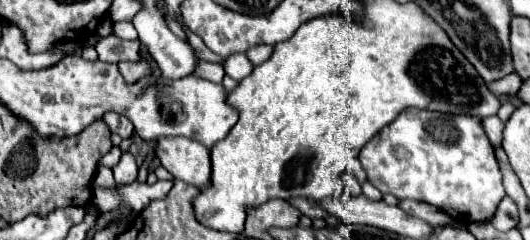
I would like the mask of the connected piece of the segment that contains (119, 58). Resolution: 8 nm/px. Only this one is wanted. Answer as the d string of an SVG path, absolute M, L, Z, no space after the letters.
M107 36L97 44L97 54L103 62L123 62L123 60L137 62L139 48L141 48L139 40L127 42L127 40L115 38L115 36Z

